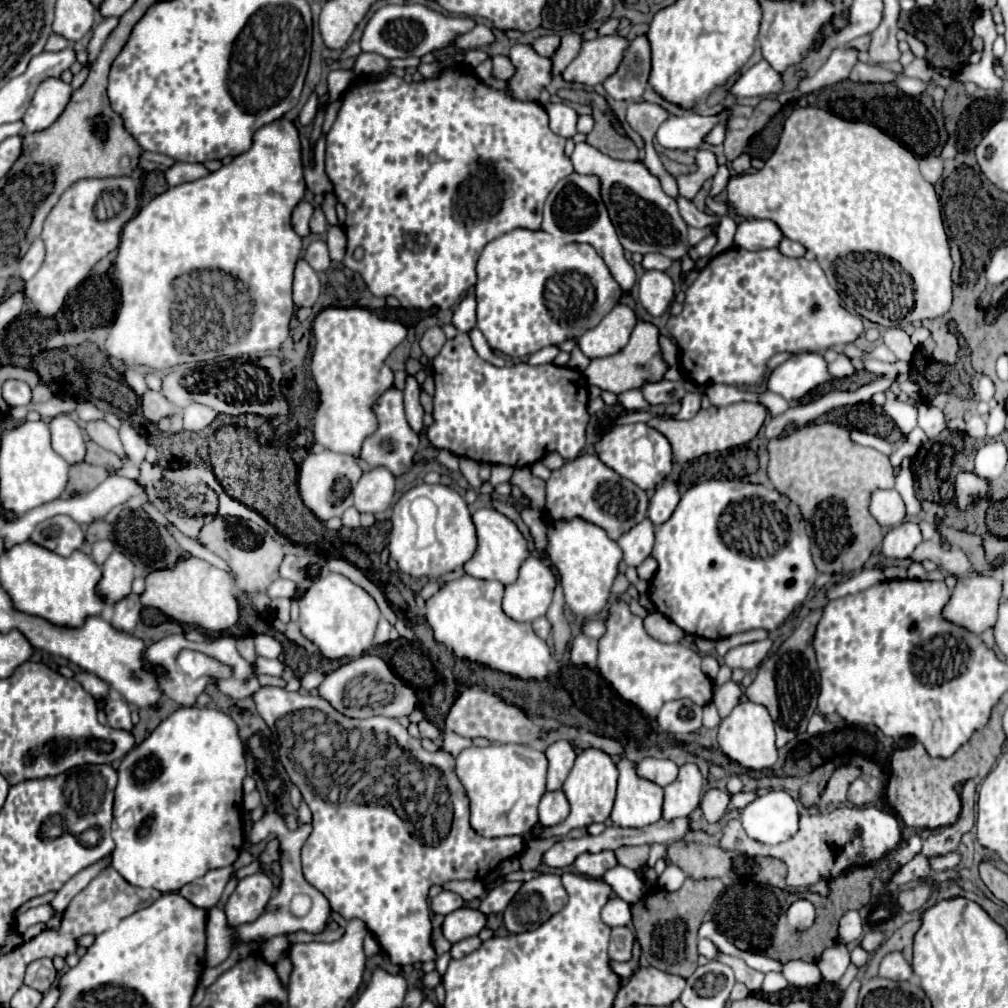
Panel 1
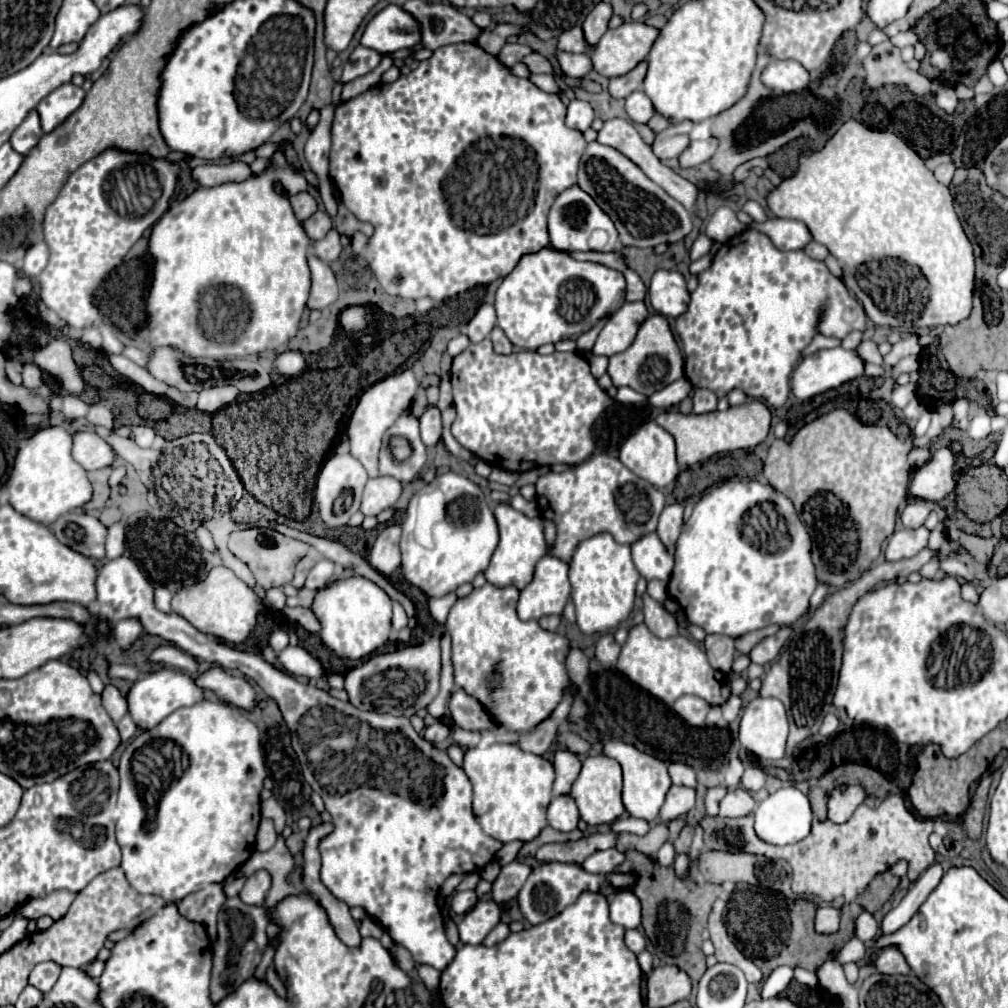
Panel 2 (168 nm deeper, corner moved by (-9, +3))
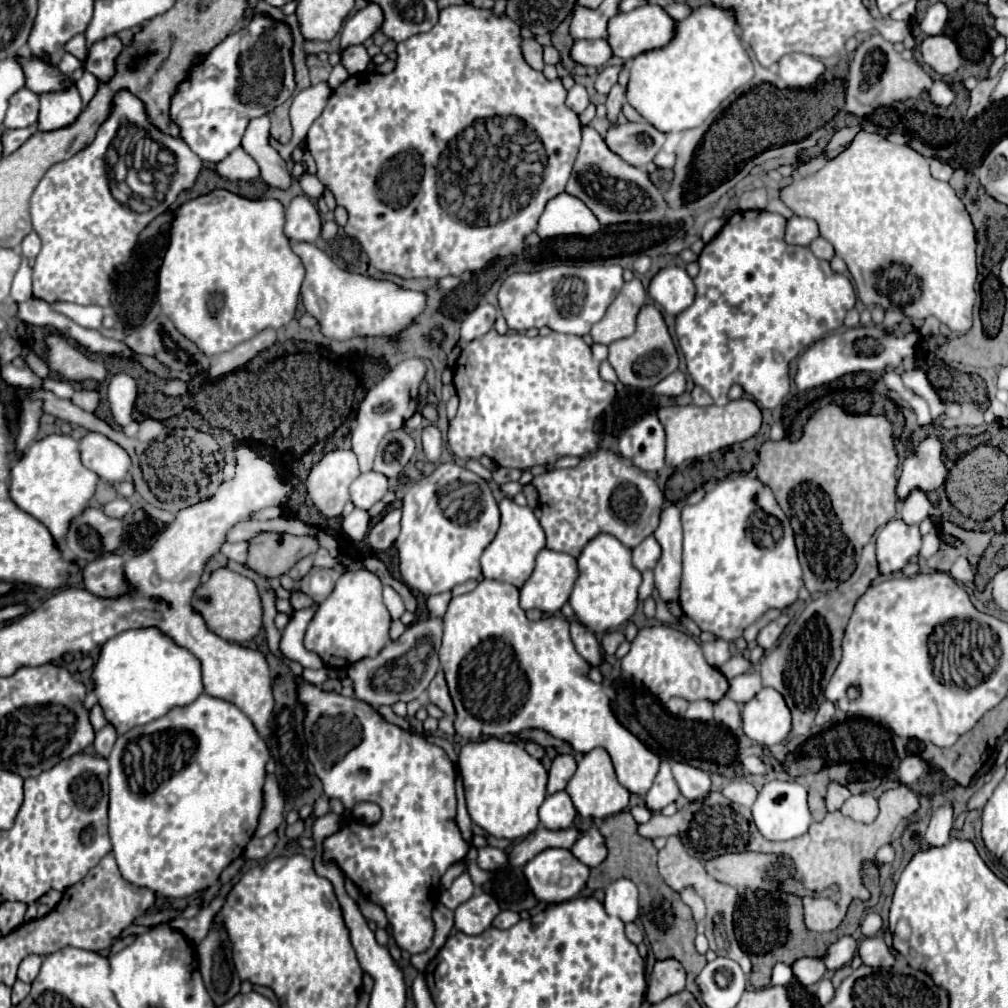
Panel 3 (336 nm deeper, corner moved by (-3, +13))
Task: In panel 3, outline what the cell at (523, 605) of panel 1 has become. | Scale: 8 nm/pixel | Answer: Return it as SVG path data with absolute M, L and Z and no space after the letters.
M543 549L537 555L537 565L531 577L521 587L521 607L541 609L543 613L555 613L569 599L573 583L577 579L575 557L551 549Z

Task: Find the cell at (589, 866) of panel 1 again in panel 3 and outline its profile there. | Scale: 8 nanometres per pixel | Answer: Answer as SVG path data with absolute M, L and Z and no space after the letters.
M597 829L583 831L583 837L571 847L571 853L587 867L597 867L605 859L605 839Z

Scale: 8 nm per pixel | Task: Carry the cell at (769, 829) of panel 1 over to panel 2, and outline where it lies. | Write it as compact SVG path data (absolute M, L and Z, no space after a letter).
M787 787L771 793L765 801L759 803L755 811L755 831L765 843L771 845L791 845L805 839L811 831L811 823L813 813L809 807L809 799L797 787Z

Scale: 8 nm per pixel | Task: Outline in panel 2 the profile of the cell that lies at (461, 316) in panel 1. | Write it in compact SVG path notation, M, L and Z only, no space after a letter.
M483 303L483 305L479 307L477 315L467 323L467 327L465 327L463 333L471 339L471 343L479 343L479 341L483 341L485 337L489 337L491 329L495 327L495 323L497 323L497 317L495 317L493 305Z

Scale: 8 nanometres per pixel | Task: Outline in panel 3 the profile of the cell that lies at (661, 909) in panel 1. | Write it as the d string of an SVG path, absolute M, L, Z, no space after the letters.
M629 811L611 815L601 823L599 831L605 837L609 853L607 853L607 859L599 867L591 869L587 887L591 891L595 891L595 889L605 889L611 881L615 881L619 877L631 879L639 887L639 917L641 917L641 923L645 927L645 933L647 933L647 939L651 943L655 957L657 959L673 957L673 959L681 961L681 965L687 971L687 989L693 995L697 995L697 987L695 987L693 979L705 967L707 959L705 959L705 955L697 953L695 943L693 943L695 941L695 921L693 921L691 909L681 901L677 891L673 891L667 883L663 883L663 877L657 873L657 849L653 847L651 839L639 837L635 827L637 827L637 823Z

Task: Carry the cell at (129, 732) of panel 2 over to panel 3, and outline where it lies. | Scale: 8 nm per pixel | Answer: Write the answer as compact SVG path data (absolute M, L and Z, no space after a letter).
M107 723L107 725L97 733L95 743L93 743L97 755L101 755L101 757L109 757L115 739L117 739L117 731L115 731L115 727L113 727L111 723Z

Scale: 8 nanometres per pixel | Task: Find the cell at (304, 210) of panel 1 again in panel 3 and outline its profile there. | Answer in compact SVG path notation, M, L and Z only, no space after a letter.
M269 117L251 119L241 147L257 161L261 169L261 179L269 187L277 189L289 189L291 187L291 175L287 171L285 161L279 157L279 153L269 145Z

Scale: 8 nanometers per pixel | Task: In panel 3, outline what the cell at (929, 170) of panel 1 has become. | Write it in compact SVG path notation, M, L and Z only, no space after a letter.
M931 159L931 175L939 181L949 181L949 177L953 175L953 169L949 163L939 161L939 159Z

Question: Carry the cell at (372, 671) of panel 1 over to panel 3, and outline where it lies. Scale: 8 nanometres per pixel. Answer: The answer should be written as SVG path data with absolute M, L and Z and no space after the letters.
M427 619L427 621L417 621L411 627L405 629L405 633L393 641L391 645L383 647L379 655L361 659L353 665L347 667L347 677L353 681L355 697L373 705L395 705L397 701L413 701L419 699L431 679L435 677L439 669L439 643L441 643L441 619Z

